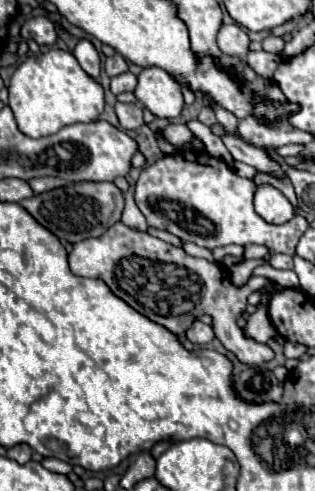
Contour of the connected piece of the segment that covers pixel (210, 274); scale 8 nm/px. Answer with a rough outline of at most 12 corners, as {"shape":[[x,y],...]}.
{"shape":[[122,222],[76,242],[72,274],[104,280],[174,334],[212,316],[240,362],[274,358],[236,324],[268,278]]}

